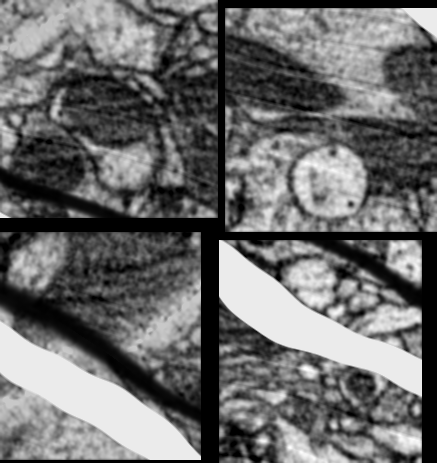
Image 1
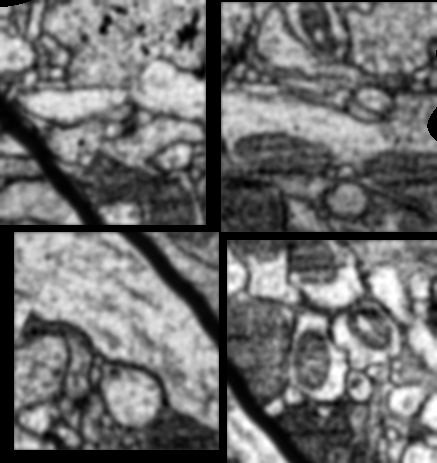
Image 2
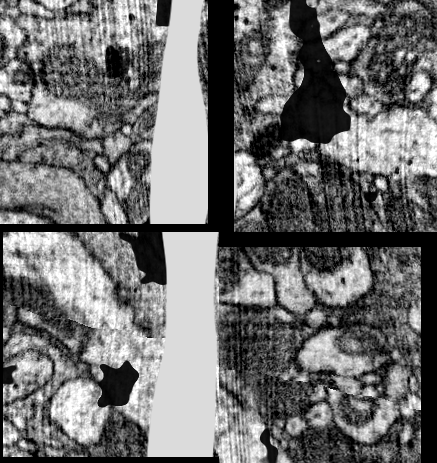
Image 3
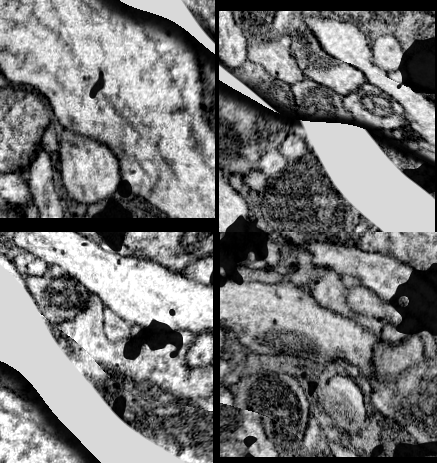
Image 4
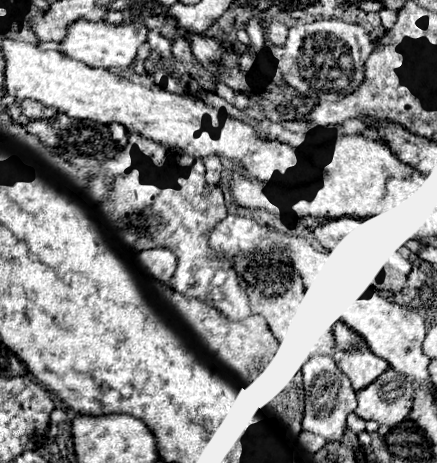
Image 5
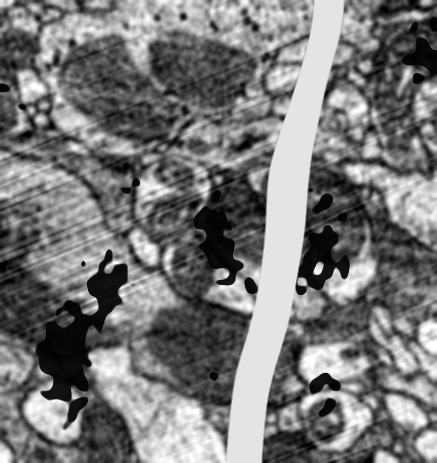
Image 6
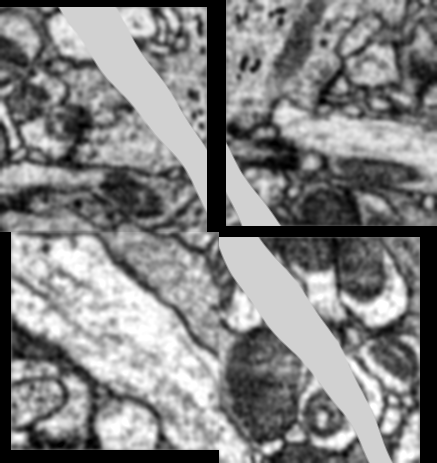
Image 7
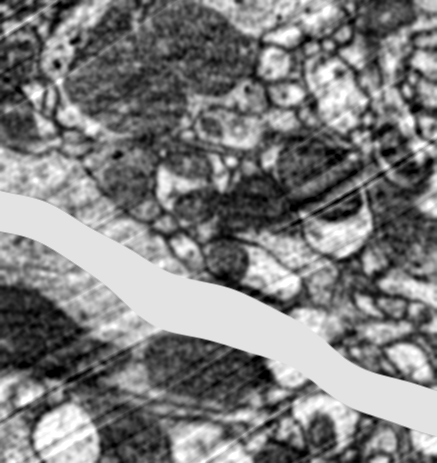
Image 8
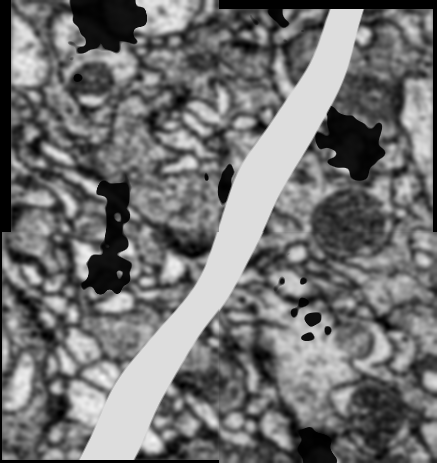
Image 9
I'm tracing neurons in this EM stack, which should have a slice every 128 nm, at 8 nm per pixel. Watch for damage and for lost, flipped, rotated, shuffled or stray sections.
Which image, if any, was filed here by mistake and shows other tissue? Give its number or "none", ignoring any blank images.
9

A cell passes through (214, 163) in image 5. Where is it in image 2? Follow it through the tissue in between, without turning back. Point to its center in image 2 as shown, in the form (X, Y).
(179, 156)

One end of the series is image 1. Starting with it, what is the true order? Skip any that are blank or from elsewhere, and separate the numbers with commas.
1, 8, 6, 3, 7, 2, 4, 5

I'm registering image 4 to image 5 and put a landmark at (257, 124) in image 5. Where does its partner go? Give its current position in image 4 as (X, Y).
(256, 279)

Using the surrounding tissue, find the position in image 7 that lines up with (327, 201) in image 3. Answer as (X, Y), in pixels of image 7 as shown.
(360, 216)

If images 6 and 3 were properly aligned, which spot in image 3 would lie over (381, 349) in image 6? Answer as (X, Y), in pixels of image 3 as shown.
(376, 339)

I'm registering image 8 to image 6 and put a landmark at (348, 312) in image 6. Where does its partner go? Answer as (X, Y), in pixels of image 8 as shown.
(356, 278)

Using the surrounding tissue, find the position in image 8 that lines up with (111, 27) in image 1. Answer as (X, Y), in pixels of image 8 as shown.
(330, 76)

